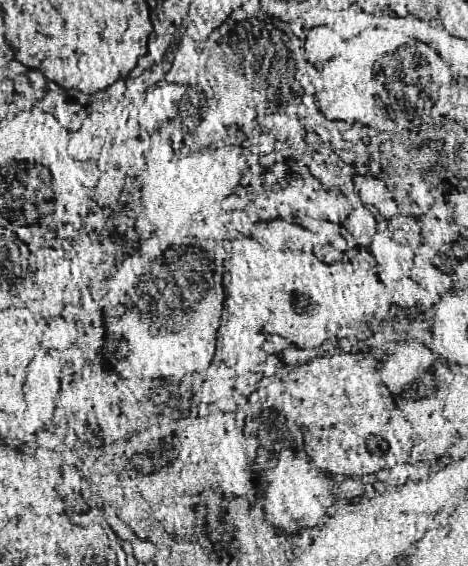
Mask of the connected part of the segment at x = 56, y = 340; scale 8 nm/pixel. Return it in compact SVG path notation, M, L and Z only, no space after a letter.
M53 318L47 322L43 334L45 348L55 348L59 352L73 350L75 342L77 342L77 328L73 322L67 322L63 318Z

